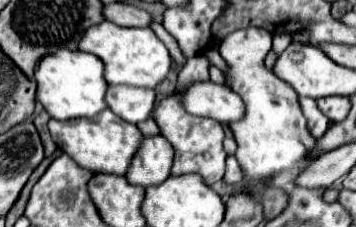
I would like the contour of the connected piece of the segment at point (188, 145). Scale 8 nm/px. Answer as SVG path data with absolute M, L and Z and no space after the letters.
M179 94L163 98L159 102L159 106L155 108L153 116L155 116L155 120L157 120L159 128L161 128L161 134L175 148L175 162L173 162L171 174L175 174L175 176L181 176L181 174L199 174L205 184L213 184L213 182L217 182L217 180L223 178L227 154L223 150L225 130L223 130L223 126L219 122L189 114L185 110L185 106L181 104L181 96Z

